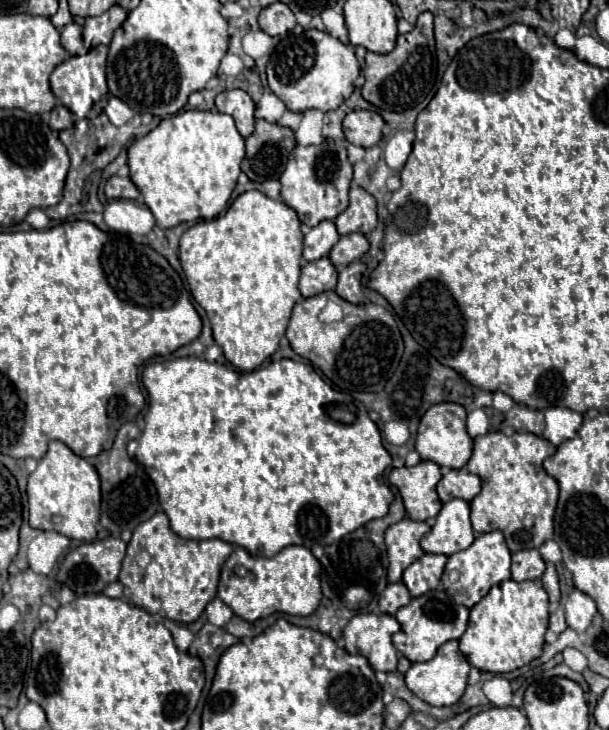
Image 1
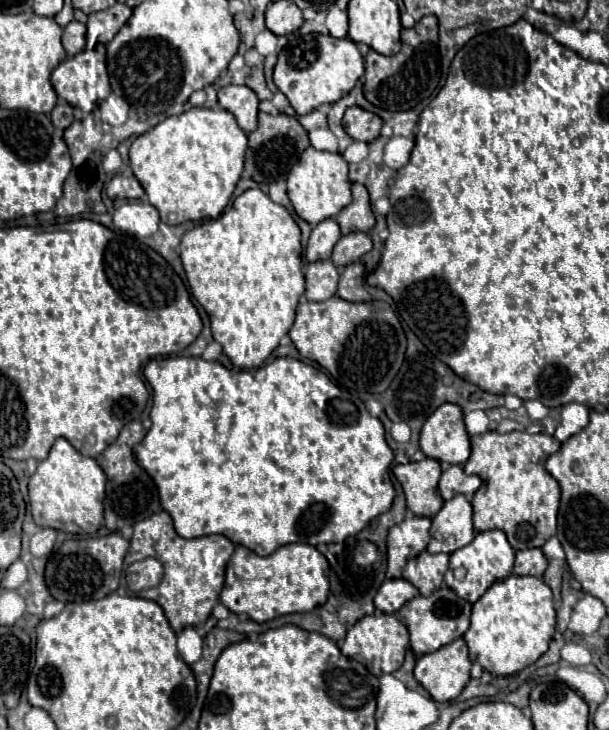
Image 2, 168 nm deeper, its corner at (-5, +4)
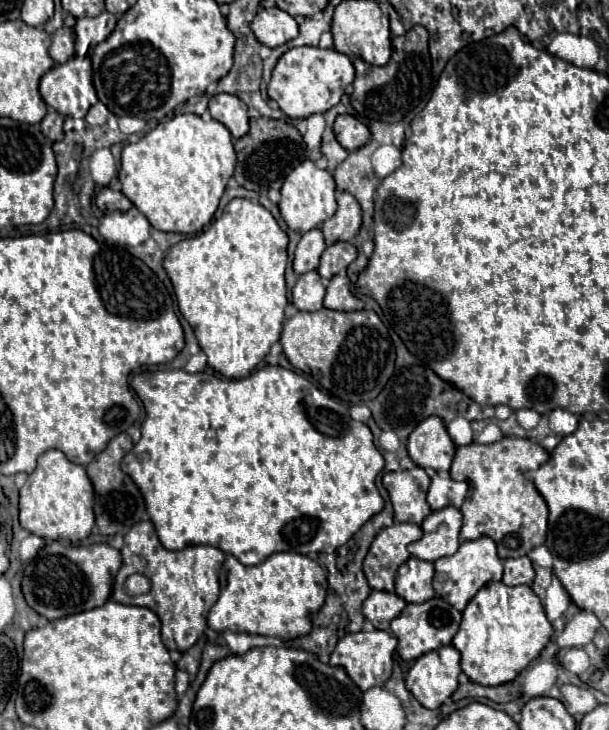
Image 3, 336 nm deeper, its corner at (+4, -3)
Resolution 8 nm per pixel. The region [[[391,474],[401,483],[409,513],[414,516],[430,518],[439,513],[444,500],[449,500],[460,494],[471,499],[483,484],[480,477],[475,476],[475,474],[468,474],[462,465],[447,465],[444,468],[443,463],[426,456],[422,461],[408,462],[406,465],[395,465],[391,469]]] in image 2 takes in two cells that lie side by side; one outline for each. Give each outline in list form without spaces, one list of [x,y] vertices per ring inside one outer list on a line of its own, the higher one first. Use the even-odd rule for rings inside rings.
[[[425,456],[422,461],[398,464],[391,474],[401,483],[409,513],[434,517],[443,507],[444,499],[438,490],[443,463]]]
[[[447,465],[442,470],[438,490],[444,500],[449,500],[460,494],[471,499],[482,484],[483,480],[475,474],[465,472],[464,466]]]

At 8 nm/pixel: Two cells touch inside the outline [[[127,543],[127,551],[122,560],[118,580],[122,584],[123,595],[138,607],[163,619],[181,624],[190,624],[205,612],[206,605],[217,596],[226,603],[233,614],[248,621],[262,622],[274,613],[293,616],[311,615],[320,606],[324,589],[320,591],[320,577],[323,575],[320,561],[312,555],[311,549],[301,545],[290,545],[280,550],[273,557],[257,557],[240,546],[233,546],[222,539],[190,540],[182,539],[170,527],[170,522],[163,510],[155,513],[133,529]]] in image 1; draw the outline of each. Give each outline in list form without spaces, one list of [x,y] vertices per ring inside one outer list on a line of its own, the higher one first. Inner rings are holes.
[[[163,510],[155,513],[150,519],[143,521],[133,529],[132,537],[127,543],[127,551],[122,560],[118,580],[122,584],[123,595],[138,607],[163,619],[181,624],[190,624],[205,612],[206,605],[217,597],[220,570],[232,554],[233,545],[222,539],[190,540],[182,539],[170,527],[170,522]]]
[[[290,545],[273,557],[257,557],[240,546],[233,546],[218,581],[217,596],[226,603],[233,614],[248,621],[262,622],[274,613],[293,616],[311,615],[320,606],[324,589],[320,591],[320,577],[323,575],[320,561],[312,555],[311,549],[301,545]]]

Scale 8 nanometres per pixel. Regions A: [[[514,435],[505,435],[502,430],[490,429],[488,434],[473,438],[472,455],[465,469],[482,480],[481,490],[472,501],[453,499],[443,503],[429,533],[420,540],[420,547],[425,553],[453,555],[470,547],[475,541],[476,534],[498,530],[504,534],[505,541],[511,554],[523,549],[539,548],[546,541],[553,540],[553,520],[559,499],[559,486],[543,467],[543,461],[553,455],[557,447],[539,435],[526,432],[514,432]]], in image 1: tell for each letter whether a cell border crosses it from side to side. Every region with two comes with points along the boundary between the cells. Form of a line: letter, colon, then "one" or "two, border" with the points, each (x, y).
A: two, border (469, 502), (470, 524), (476, 533)

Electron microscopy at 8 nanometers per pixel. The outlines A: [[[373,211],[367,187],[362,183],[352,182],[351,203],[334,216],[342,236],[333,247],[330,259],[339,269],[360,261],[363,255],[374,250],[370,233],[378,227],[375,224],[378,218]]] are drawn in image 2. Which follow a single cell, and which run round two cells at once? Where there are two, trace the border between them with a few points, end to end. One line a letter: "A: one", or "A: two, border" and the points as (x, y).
A: two, border (369, 234), (356, 230), (342, 236)

